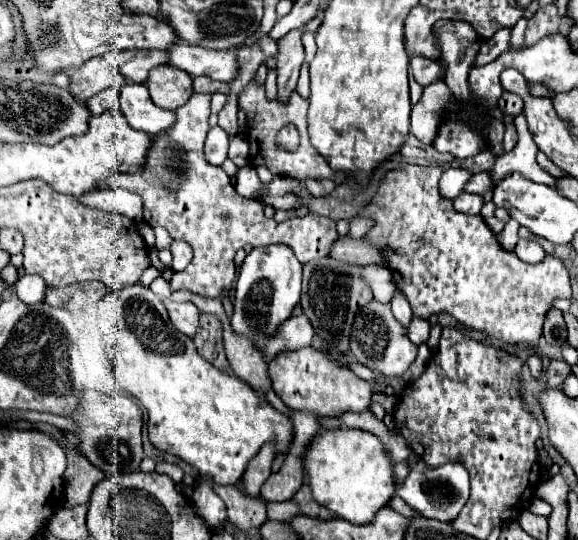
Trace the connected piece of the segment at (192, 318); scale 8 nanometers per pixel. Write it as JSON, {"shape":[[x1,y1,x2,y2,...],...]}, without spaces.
{"shape":[[191,302,169,304,167,310,169,310,169,320,171,320,171,324,173,324,179,332,183,332,183,334,187,334,187,336,193,336,193,334,195,334,197,326,199,326,199,310,197,310,195,304,191,304]]}

